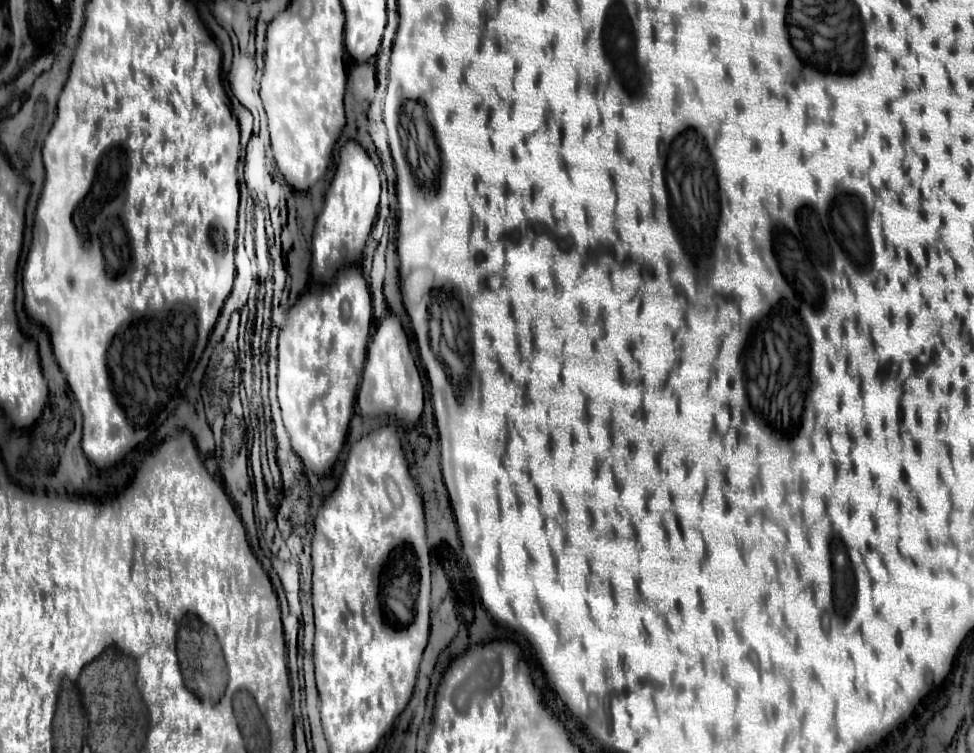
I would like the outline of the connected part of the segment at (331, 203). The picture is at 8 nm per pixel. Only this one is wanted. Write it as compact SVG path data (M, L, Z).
M348 141L340 151L340 163L336 175L326 191L324 209L314 227L314 255L312 275L320 283L328 283L340 267L348 267L362 259L362 251L374 223L380 199L380 175L358 141Z

